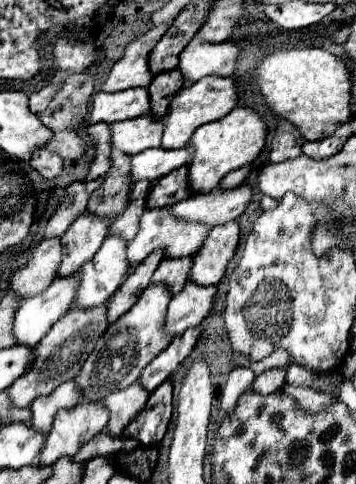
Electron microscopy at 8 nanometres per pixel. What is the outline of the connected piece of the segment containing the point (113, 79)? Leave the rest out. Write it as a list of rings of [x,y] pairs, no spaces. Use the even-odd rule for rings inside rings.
[[[167,25],[153,27],[141,37],[133,39],[123,57],[113,65],[107,81],[103,83],[103,91],[123,91],[127,87],[149,87],[153,81],[153,73],[149,69],[149,53],[157,45],[157,41],[165,35]]]

